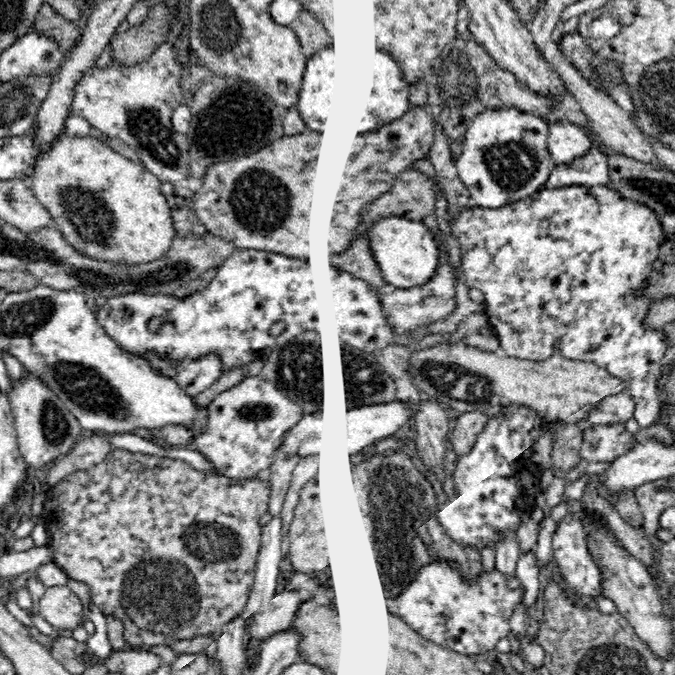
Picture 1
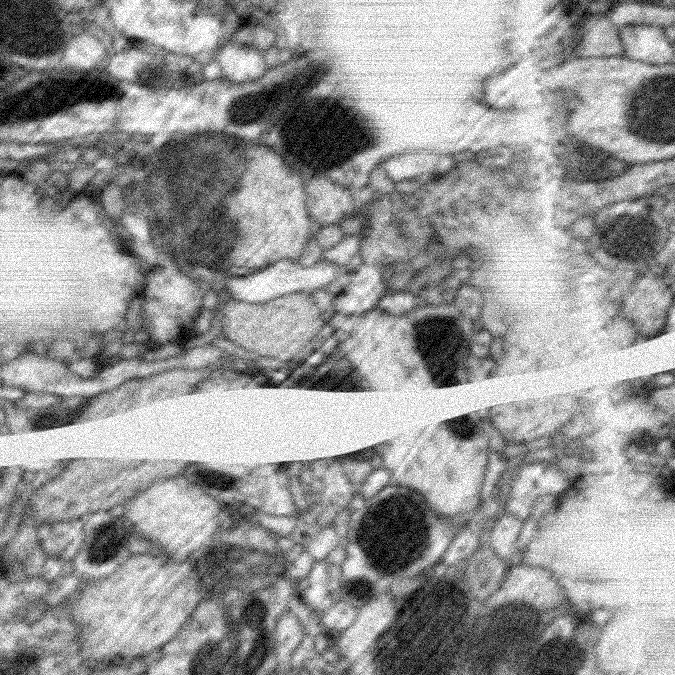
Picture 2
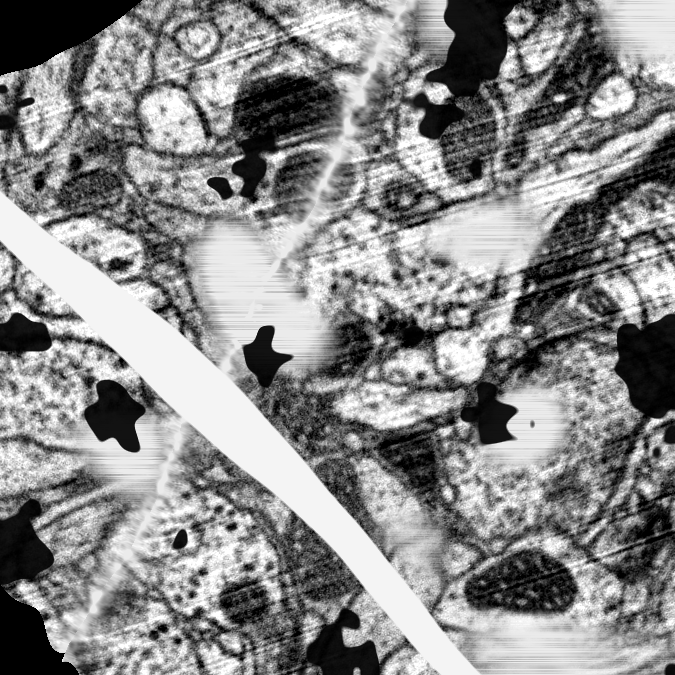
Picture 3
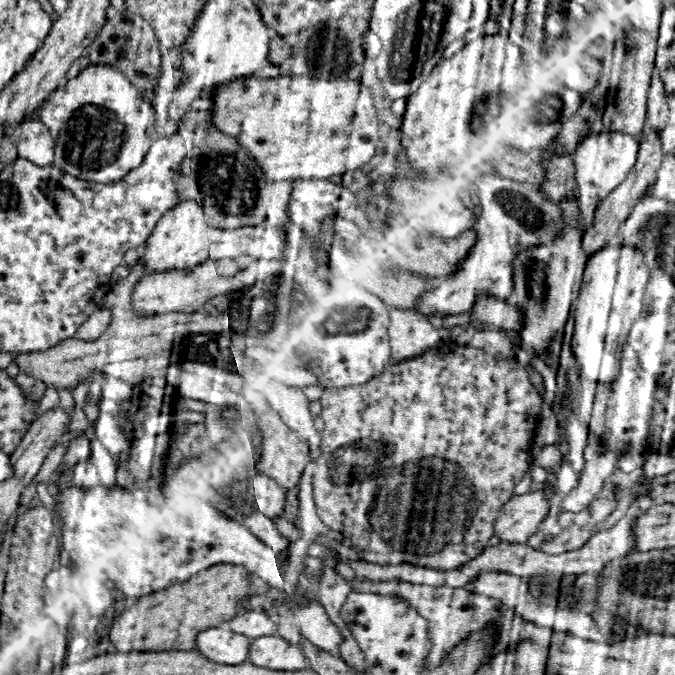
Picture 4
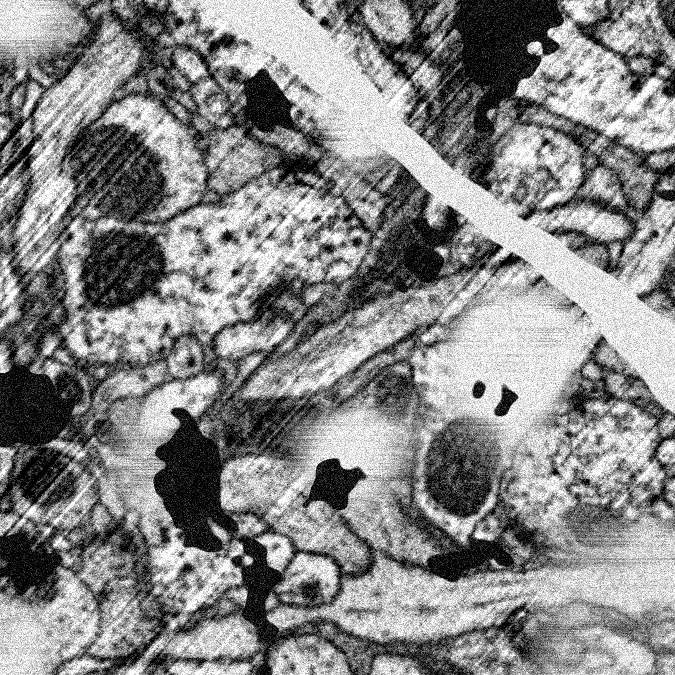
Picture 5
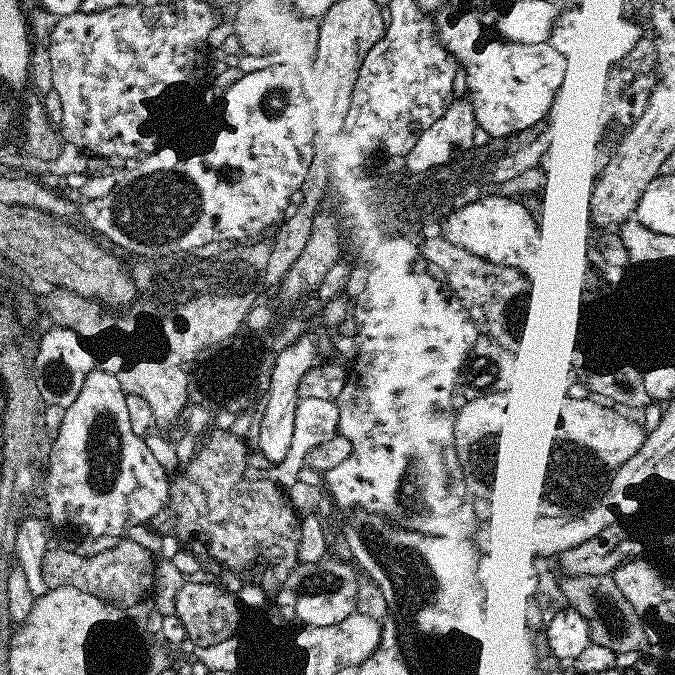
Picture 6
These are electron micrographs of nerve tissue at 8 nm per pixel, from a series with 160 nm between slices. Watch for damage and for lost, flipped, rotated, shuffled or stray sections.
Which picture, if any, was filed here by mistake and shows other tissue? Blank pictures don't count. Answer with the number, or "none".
2

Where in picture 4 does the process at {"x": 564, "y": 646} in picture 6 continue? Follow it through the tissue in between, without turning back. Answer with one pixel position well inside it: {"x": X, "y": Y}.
{"x": 603, "y": 161}

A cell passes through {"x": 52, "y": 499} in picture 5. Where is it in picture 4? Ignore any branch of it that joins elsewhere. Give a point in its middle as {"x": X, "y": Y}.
{"x": 519, "y": 520}

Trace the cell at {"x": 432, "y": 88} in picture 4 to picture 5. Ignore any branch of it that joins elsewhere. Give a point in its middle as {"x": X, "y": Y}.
{"x": 136, "y": 161}

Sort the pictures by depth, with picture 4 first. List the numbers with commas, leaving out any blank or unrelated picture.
4, 1, 3, 6, 5

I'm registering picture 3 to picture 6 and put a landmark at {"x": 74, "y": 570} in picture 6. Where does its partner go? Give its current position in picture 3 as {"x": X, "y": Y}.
{"x": 644, "y": 589}

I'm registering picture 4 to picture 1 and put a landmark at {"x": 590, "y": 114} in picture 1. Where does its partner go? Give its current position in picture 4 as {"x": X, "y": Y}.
{"x": 9, "y": 93}

